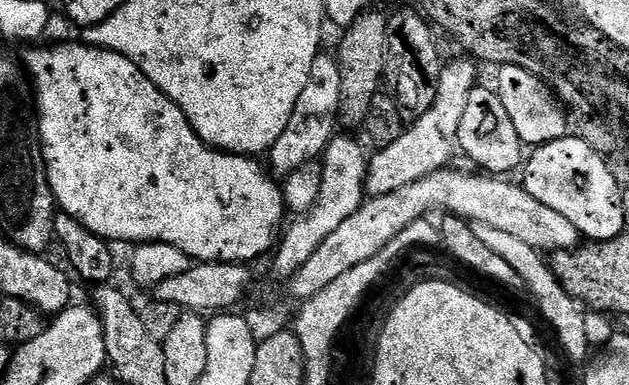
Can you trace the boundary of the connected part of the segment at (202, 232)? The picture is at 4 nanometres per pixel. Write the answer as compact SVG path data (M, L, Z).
M73 40L63 45L41 45L41 50L32 50L24 58L24 66L32 77L34 94L34 114L38 119L40 150L44 153L44 171L56 197L56 205L63 213L68 214L78 224L82 224L90 232L107 240L109 243L128 242L165 242L181 250L187 258L202 262L235 262L237 264L252 264L255 258L271 251L278 242L280 221L286 215L284 192L279 185L271 182L273 179L266 173L265 167L259 166L257 159L243 154L230 154L222 150L213 150L207 146L194 132L194 128L186 120L184 113L164 95L146 75L135 66L126 56L113 50L102 50L99 46L81 44Z

